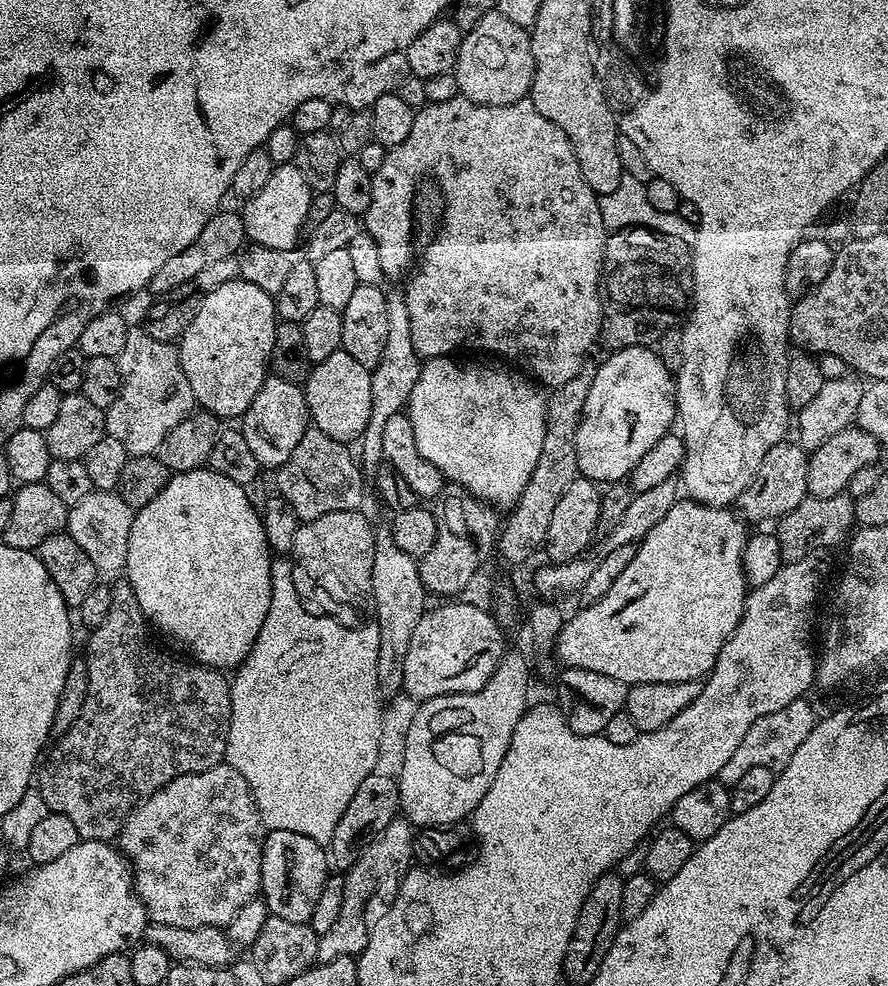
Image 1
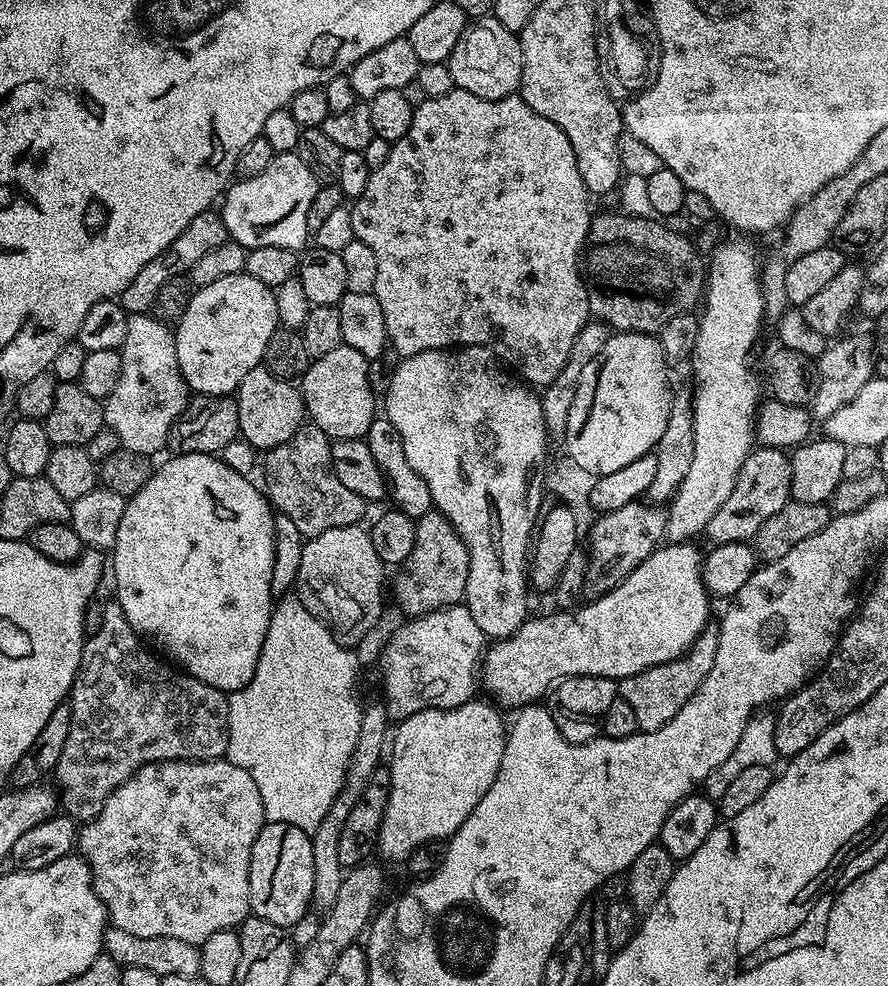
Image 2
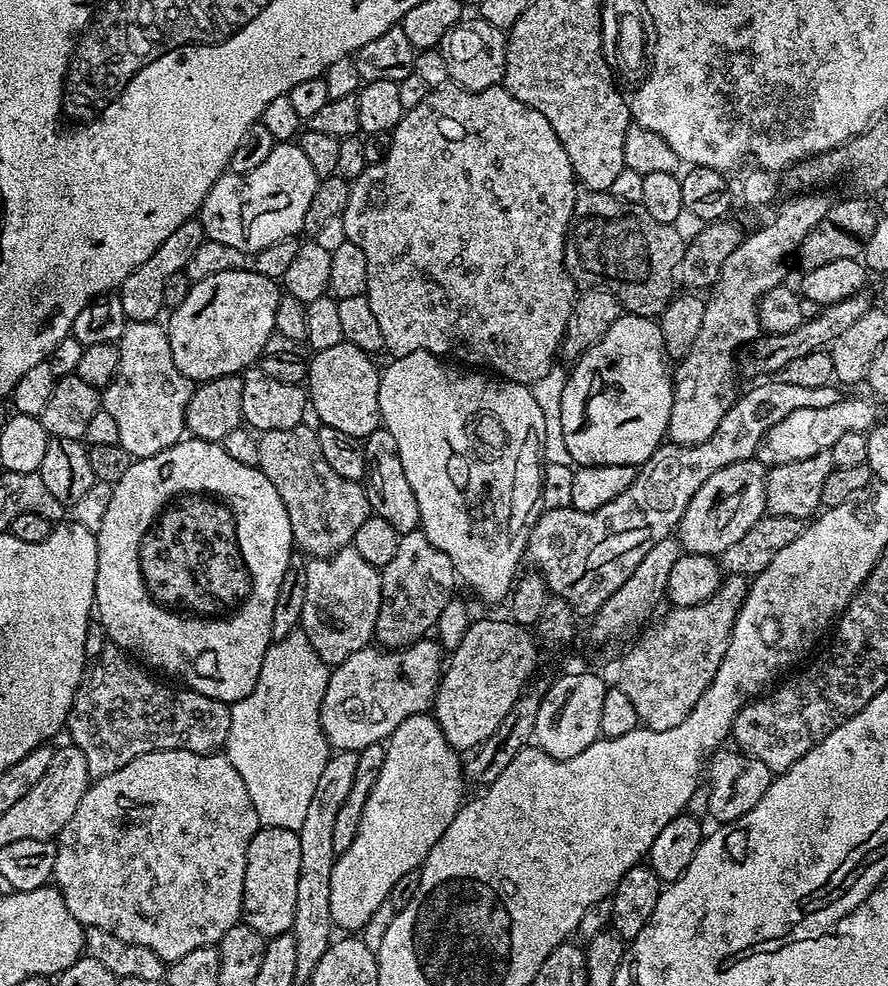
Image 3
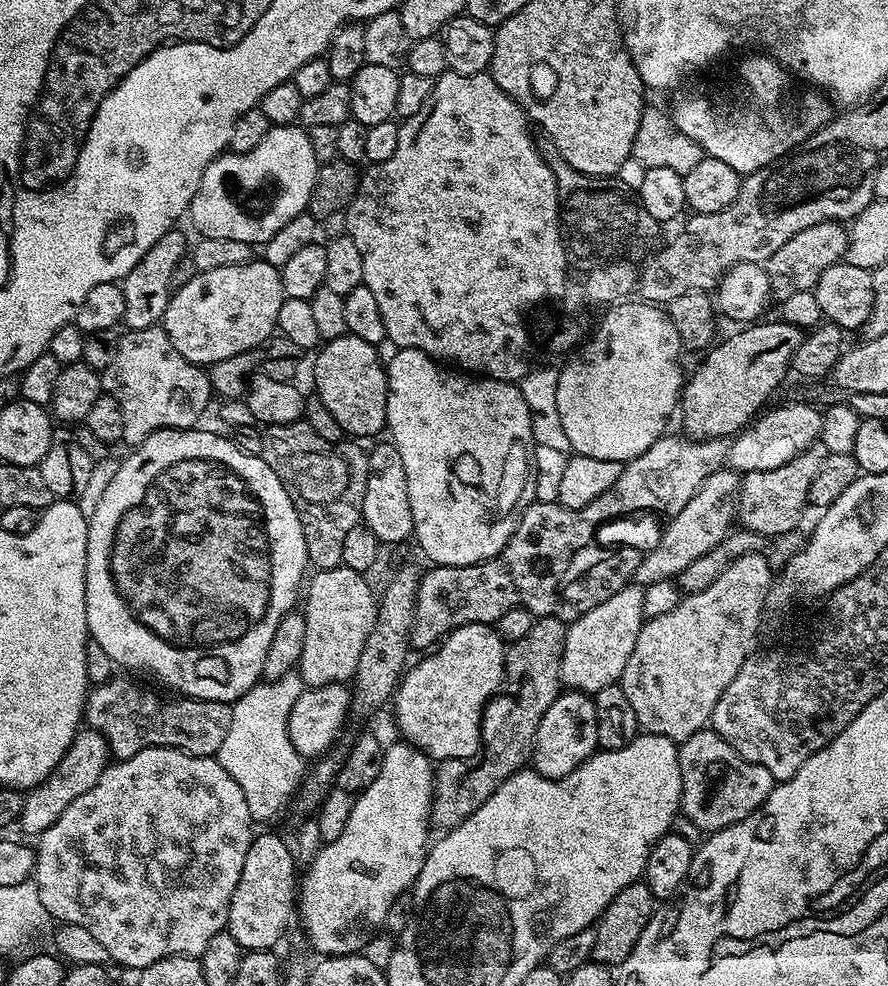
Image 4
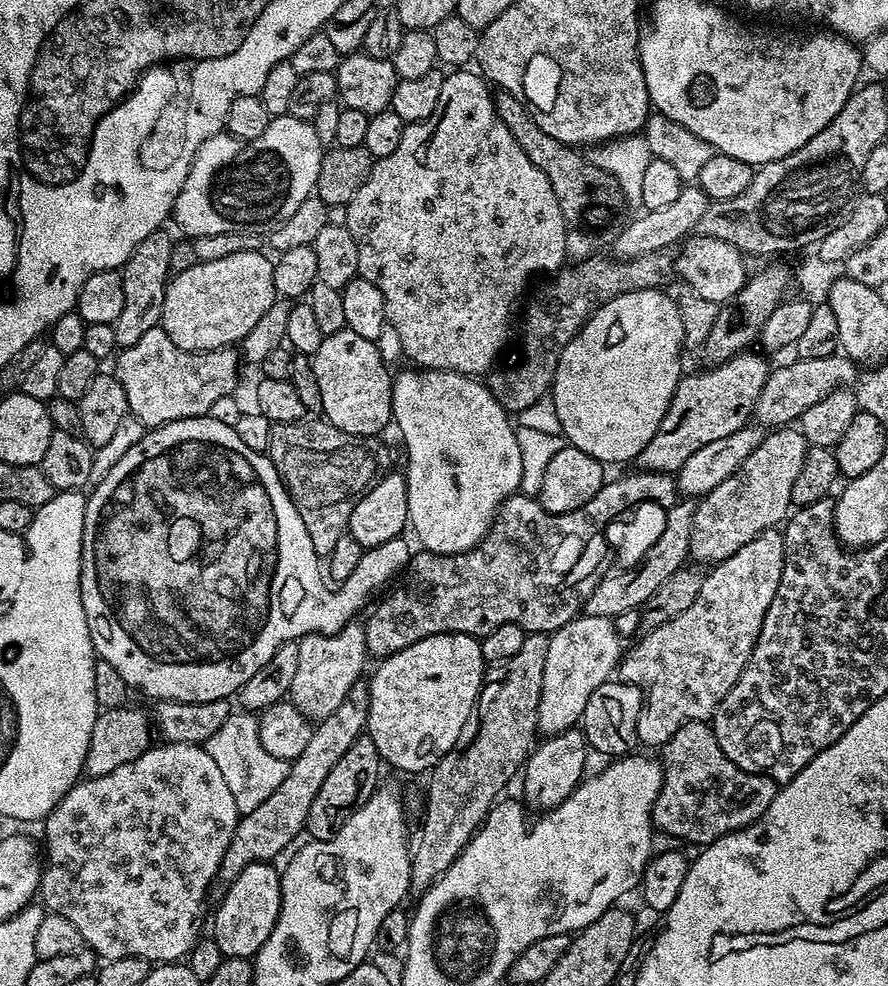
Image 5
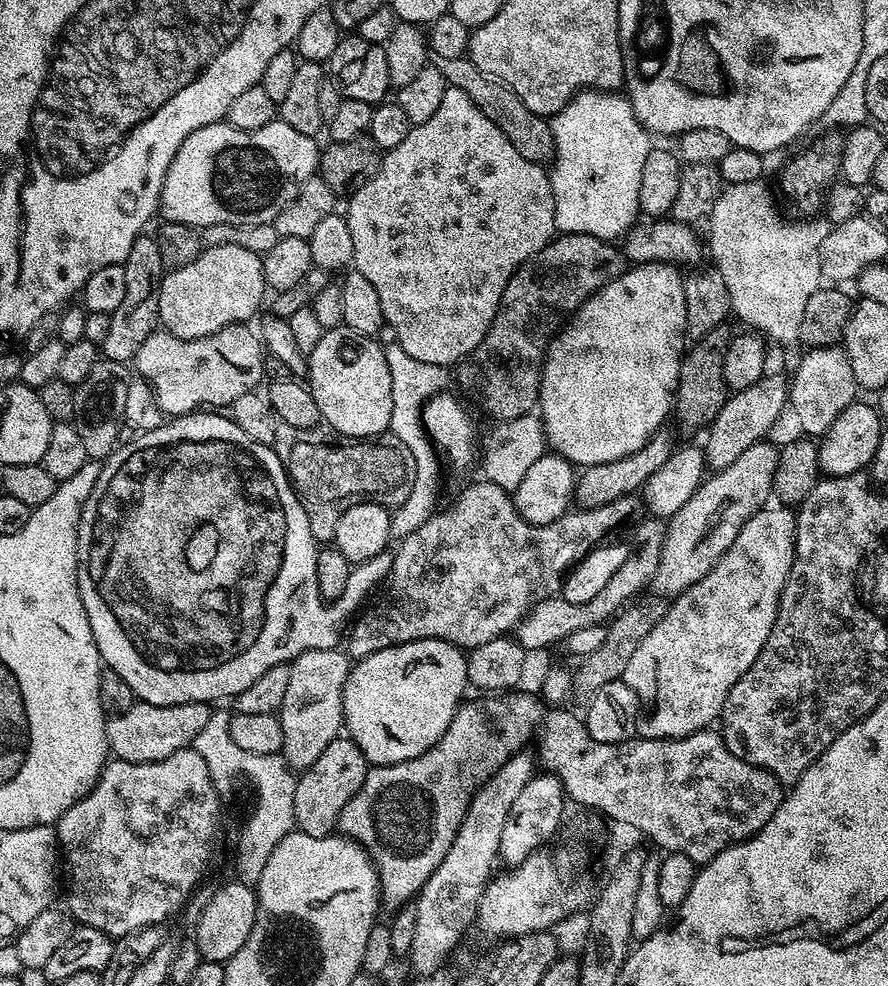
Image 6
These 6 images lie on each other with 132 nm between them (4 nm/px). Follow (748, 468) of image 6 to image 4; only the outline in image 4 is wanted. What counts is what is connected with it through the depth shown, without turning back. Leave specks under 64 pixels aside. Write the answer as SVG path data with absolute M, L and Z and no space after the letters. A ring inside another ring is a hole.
M819 442L811 444L802 454L790 462L778 466L778 470L758 470L743 473L740 482L740 499L736 501L736 515L740 528L756 532L765 538L784 536L800 524L804 508L809 507L810 482L818 475L828 451Z

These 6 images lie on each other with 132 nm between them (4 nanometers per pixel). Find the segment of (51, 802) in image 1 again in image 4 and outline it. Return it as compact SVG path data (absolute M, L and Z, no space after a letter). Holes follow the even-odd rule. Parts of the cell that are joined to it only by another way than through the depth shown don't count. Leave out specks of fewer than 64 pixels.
M113 678L104 684L97 684L89 691L84 702L84 720L102 738L106 738L108 751L116 760L125 760L147 748L177 748L179 752L188 752L191 756L216 756L223 740L230 730L232 704L217 700L196 700L193 696L164 694L159 696L132 680Z

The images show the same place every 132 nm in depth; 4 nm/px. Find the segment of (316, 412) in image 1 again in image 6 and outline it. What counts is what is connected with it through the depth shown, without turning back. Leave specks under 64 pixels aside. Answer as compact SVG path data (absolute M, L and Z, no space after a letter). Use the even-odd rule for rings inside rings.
M343 326L330 328L314 346L308 356L308 374L306 383L312 389L314 402L318 402L320 419L325 425L333 428L333 433L353 440L367 440L374 436L383 436L392 427L392 379L386 362L386 354L379 339L358 334L358 330L350 330Z

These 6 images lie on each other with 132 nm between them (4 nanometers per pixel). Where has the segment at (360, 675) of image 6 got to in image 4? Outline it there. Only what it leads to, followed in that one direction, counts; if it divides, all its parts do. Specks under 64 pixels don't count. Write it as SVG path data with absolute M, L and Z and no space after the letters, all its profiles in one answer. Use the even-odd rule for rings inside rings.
M467 624L449 632L443 643L428 654L433 656L417 664L415 661L400 678L394 705L396 724L404 735L401 737L436 762L472 759L480 751L484 707L505 683L505 651L505 641L491 624Z

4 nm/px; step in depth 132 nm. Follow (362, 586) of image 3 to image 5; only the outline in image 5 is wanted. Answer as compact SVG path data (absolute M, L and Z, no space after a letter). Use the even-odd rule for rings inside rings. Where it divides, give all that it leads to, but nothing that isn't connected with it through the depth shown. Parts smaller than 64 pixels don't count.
M351 622L337 632L316 632L302 637L298 641L298 671L294 673L290 703L313 722L326 719L338 710L338 706L342 706L342 698L350 694L350 686L363 677L360 675L364 672L364 660L368 659L363 623Z

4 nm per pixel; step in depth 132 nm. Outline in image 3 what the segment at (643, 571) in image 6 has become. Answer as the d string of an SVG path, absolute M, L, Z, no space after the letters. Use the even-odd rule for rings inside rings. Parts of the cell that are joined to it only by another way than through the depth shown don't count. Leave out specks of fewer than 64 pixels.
M743 460L734 462L718 474L710 474L702 486L698 486L698 494L690 498L690 506L682 514L678 525L678 539L685 553L706 554L720 557L733 542L738 542L754 522L758 522L766 514L766 478L768 468L759 460Z

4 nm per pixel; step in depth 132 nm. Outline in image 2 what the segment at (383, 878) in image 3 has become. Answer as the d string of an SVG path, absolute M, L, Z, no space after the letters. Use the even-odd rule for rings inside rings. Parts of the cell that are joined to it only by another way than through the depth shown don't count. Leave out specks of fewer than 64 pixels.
M473 698L457 708L422 710L395 725L390 740L390 798L386 802L386 814L376 839L379 855L384 855L388 860L404 862L418 846L447 841L456 833L458 826L470 818L474 806L482 802L482 794L490 790L502 762L506 720L504 724L500 717L501 709L495 703L480 699Z

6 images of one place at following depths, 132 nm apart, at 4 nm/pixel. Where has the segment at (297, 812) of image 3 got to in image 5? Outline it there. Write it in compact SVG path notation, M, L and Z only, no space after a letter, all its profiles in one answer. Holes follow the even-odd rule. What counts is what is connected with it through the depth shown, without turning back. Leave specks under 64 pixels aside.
M234 710L208 740L206 747L218 770L222 770L222 778L226 778L226 786L230 786L230 794L234 794L241 813L254 810L254 806L262 806L262 802L278 790L282 778L286 778L288 773L289 761L274 758L274 754L268 753L266 746L262 746L260 722L251 712Z

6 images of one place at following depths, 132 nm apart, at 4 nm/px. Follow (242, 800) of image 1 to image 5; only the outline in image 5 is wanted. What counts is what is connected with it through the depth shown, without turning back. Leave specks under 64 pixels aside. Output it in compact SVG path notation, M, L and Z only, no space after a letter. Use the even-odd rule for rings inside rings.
M157 743L134 758L134 762L126 762L118 766L118 770L110 770L110 774L81 779L60 799L58 806L54 806L42 824L48 860L46 856L40 877L39 899L51 915L61 916L66 918L66 922L72 923L78 929L78 934L82 934L85 945L105 961L131 956L149 962L183 961L196 941L201 939L200 915L204 912L204 899L208 896L212 880L214 884L220 875L222 854L226 854L226 846L230 846L230 838L234 838L234 830L241 815L234 794L230 794L230 786L226 786L226 778L222 778L222 770L218 770L214 758L210 758L207 747L198 744Z

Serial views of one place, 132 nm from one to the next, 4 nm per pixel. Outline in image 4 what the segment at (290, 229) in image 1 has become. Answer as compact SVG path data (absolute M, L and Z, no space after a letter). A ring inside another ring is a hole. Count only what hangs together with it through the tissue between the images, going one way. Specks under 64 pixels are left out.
M269 127L266 138L254 150L221 154L208 163L191 202L190 217L201 237L234 238L234 242L263 246L286 222L309 207L317 171L314 146L310 146L303 127Z

